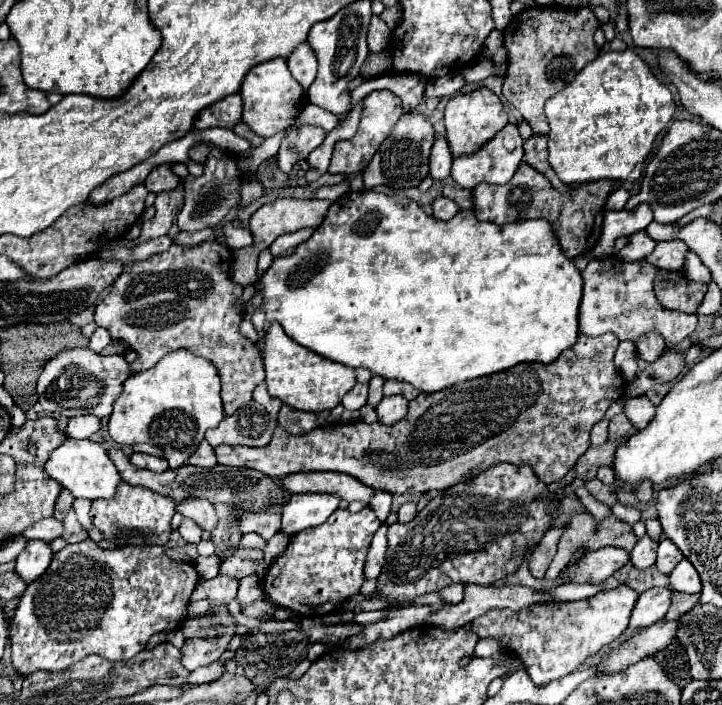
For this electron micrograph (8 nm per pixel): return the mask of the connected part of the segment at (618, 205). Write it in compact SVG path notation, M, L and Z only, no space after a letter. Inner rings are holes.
M618 187L618 189L614 189L610 193L610 197L606 201L606 207L608 209L624 209L624 205L626 205L628 199L630 199L630 193L624 187Z

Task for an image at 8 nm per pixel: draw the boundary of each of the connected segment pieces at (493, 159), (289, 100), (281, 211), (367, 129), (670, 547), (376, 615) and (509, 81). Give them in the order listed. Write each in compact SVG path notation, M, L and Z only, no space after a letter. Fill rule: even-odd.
M508 123L502 131L498 131L488 143L484 143L478 151L470 155L458 155L452 161L452 179L462 189L474 189L478 183L494 183L504 185L512 179L518 165L522 163L524 149L522 149L522 137L518 133L518 127Z
M276 57L272 61L260 63L248 71L244 83L240 87L240 95L244 101L244 117L242 121L260 137L272 137L274 133L292 125L296 113L300 111L304 89L290 75L284 57Z
M276 199L274 203L262 205L250 217L250 231L254 235L254 247L268 249L272 241L284 233L298 229L316 229L332 203L318 199Z
M388 89L382 91L372 91L370 95L364 97L364 111L362 111L362 119L360 119L360 127L356 131L356 135L348 141L338 141L334 145L334 155L330 161L330 173L362 173L370 159L374 157L374 153L378 151L378 147L382 145L382 141L386 139L386 135L390 135L390 131L394 129L394 123L398 123L398 119L404 115L400 97L394 95Z
M662 537L660 545L658 545L658 559L656 559L656 569L664 575L668 575L680 561L684 559L684 555L678 551L678 547L674 547L674 543L666 537Z
M386 609L372 611L372 613L358 613L358 615L354 617L354 621L356 621L356 623L362 623L362 625L370 625L370 623L374 623L374 621L378 621L378 619L386 619Z
M556 5L524 9L506 27L504 49L508 51L508 71L504 75L502 95L518 109L534 133L548 133L544 115L546 101L562 91L588 61L596 59L598 47L594 45L594 31L598 27L600 23L590 9L562 9Z

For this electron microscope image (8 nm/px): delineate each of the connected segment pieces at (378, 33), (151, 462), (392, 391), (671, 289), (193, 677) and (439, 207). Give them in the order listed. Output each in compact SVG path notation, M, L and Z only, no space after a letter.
M372 17L370 29L368 29L368 47L370 47L370 53L380 53L388 45L390 33L392 33L390 27L380 17Z
M132 453L130 461L132 461L132 465L142 467L142 469L150 469L150 471L166 471L168 469L166 459L160 459L160 457L154 457L154 455L146 455L146 453Z
M386 381L384 383L384 395L402 395L406 399L414 399L420 391L416 387L412 387L410 383L404 381Z
M662 277L656 279L654 291L658 301L666 309L676 309L682 313L696 313L696 307L700 305L704 293L706 293L706 283L694 283L690 279L682 279L682 283L666 283Z
M212 663L212 665L206 665L206 667L192 671L190 677L188 677L188 683L192 683L192 685L210 683L210 681L218 679L222 673L224 673L224 663Z
M438 197L438 199L432 203L432 207L434 207L434 217L440 219L440 221L448 221L448 219L452 219L452 217L460 211L458 205L456 205L454 201L446 199L446 197Z

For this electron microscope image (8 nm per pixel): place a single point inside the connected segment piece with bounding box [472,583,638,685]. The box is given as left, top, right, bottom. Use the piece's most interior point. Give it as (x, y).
(553, 640)

